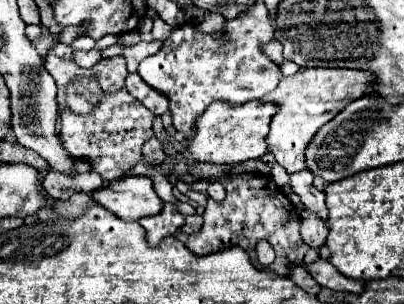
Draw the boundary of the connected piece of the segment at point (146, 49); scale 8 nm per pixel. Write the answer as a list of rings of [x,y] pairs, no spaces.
[[[153,40],[153,42],[139,42],[139,44],[129,46],[129,48],[115,44],[115,46],[111,46],[111,48],[105,48],[101,54],[103,54],[105,58],[107,58],[107,56],[123,56],[123,58],[127,60],[127,68],[129,68],[129,72],[137,72],[139,62],[141,62],[143,58],[147,58],[147,56],[155,54],[155,52],[161,48],[161,44],[163,44],[161,40]]]

